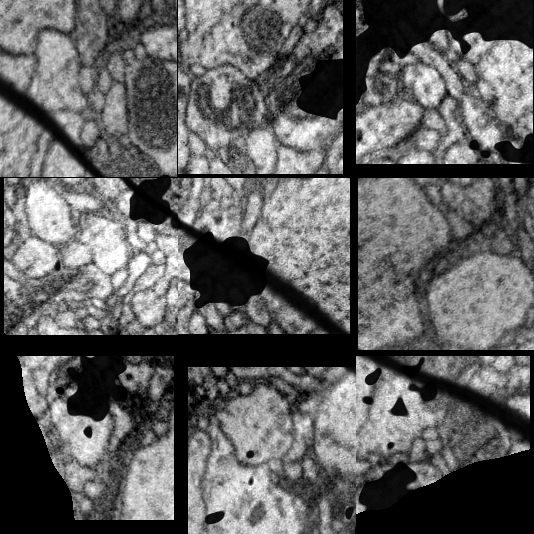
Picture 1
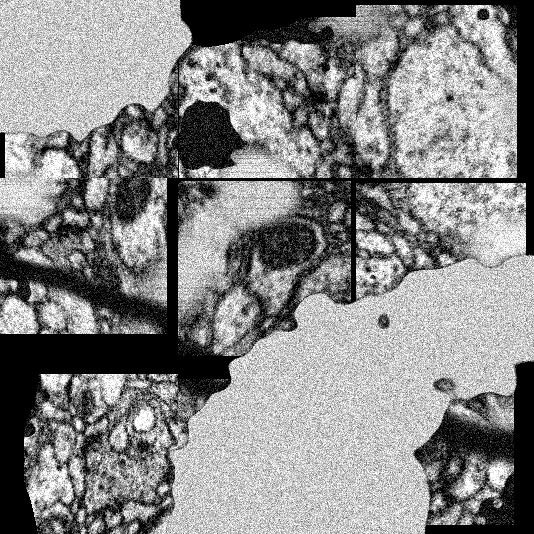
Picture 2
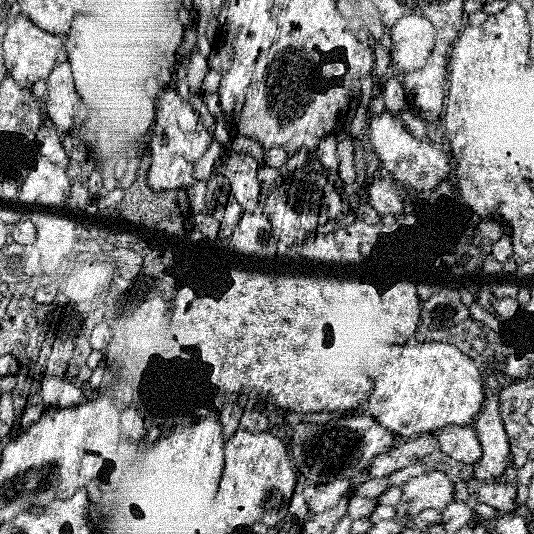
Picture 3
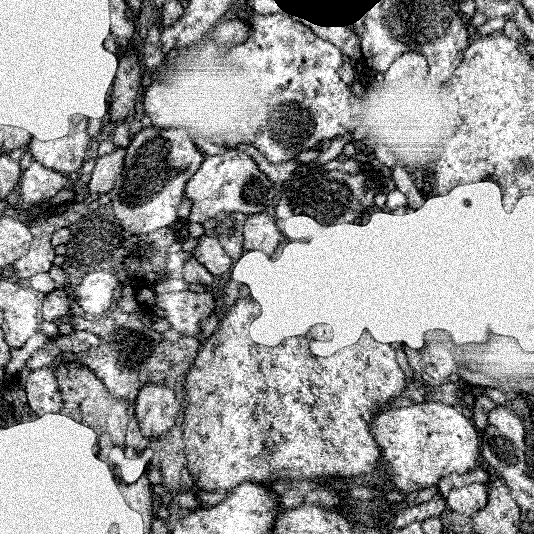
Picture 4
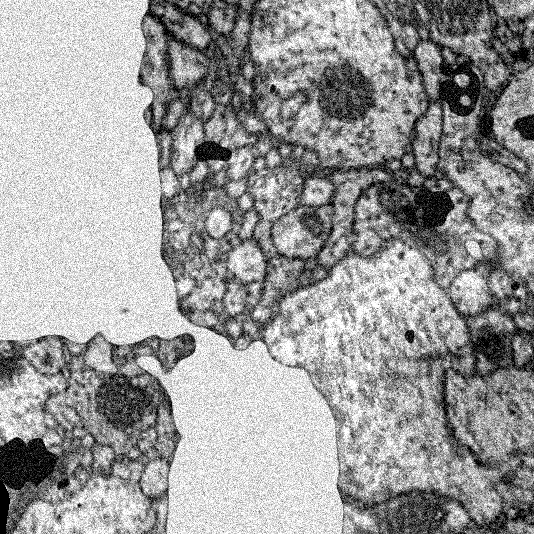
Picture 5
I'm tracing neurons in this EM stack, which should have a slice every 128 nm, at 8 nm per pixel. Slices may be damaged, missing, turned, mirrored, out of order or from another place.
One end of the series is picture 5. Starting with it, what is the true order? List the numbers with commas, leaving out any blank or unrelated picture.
5, 3, 2, 4, 1

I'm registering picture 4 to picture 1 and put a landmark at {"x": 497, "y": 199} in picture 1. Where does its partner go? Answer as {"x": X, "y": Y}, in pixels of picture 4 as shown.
{"x": 444, "y": 366}

